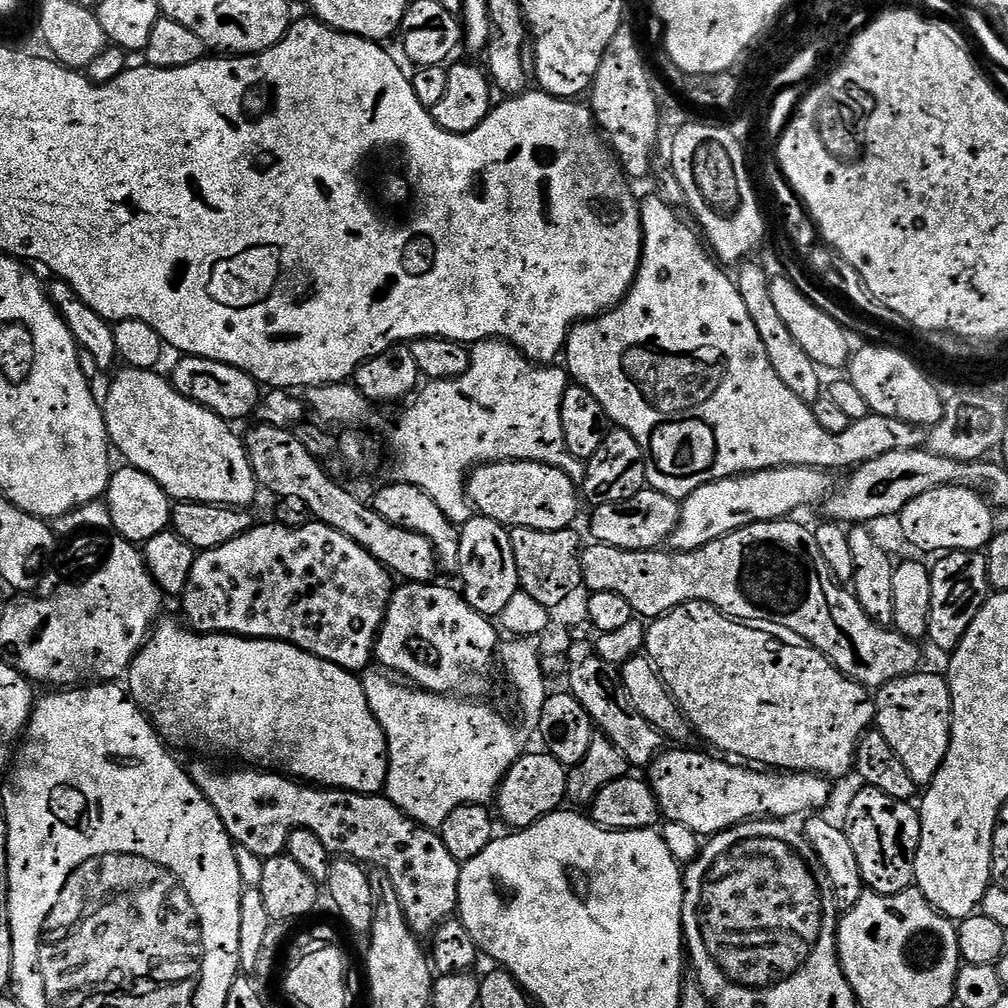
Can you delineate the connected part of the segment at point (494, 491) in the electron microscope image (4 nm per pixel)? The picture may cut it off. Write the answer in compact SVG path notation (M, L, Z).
M498 460L481 464L468 473L466 491L469 505L479 515L503 524L509 530L529 528L553 532L572 528L581 504L577 485L562 470L529 460Z

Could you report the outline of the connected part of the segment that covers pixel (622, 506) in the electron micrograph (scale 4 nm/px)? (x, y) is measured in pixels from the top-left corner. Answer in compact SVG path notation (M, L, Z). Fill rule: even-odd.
M647 486L634 494L634 498L626 498L626 502L597 504L591 509L591 539L598 544L631 552L651 552L659 549L671 541L672 531L680 521L680 505L681 501Z

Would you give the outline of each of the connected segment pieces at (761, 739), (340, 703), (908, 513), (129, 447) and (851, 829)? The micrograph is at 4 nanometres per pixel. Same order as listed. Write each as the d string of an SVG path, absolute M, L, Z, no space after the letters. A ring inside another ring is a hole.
M691 600L685 604L680 604L664 616L655 617L647 625L646 655L652 661L656 671L660 673L664 685L671 692L680 709L684 711L684 716L694 729L695 735L697 732L706 743L713 744L717 748L717 750L715 749L717 753L727 754L729 757L739 758L741 761L751 762L756 766L767 766L769 769L783 770L784 772L815 772L817 776L825 778L844 776L847 772L851 773L856 762L856 748L865 732L873 727L876 719L876 701L873 693L856 680L852 680L846 674L839 672L833 666L832 661L824 657L817 648L804 642L780 644L778 637L771 636L770 633L763 632L763 630L768 631L748 622L733 620L732 617L725 616L713 604L707 604L704 600Z
M179 619L168 620L155 625L139 654L132 659L132 665L126 673L127 691L133 700L144 709L155 729L169 745L181 744L184 748L193 748L196 752L209 752L212 756L241 756L248 766L267 766L279 770L301 782L307 782L325 788L340 788L343 792L361 792L363 796L375 796L383 793L388 777L388 743L386 734L374 718L366 702L364 685L359 675L334 666L309 652L303 652L293 644L283 644L281 640L262 640L246 636L233 636L219 632L202 632L185 626Z
M947 484L926 494L918 494L898 513L900 532L916 548L924 552L978 552L987 549L998 531L994 509L983 496L974 490Z
M124 366L121 369L108 388L108 397L102 400L111 447L117 453L120 451L131 467L142 470L142 474L150 474L150 478L154 478L154 482L158 482L173 501L222 504L226 508L241 510L252 506L248 504L256 500L258 481L248 451L244 449L241 433L236 433L229 421L183 396L167 375L159 376L159 371L146 368Z
M864 786L848 804L846 833L858 858L865 885L871 891L889 896L913 887L916 874L916 851L920 845L920 813L907 800L890 798Z

